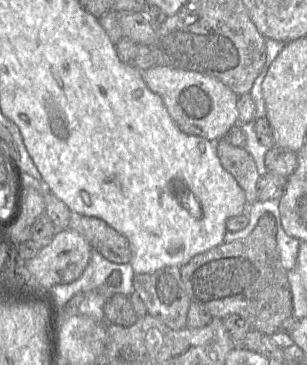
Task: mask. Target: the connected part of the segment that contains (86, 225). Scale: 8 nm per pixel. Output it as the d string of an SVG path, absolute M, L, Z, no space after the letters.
M72 213L70 228L83 235L92 249L97 250L107 260L118 264L130 263L131 250L128 240L105 221Z

